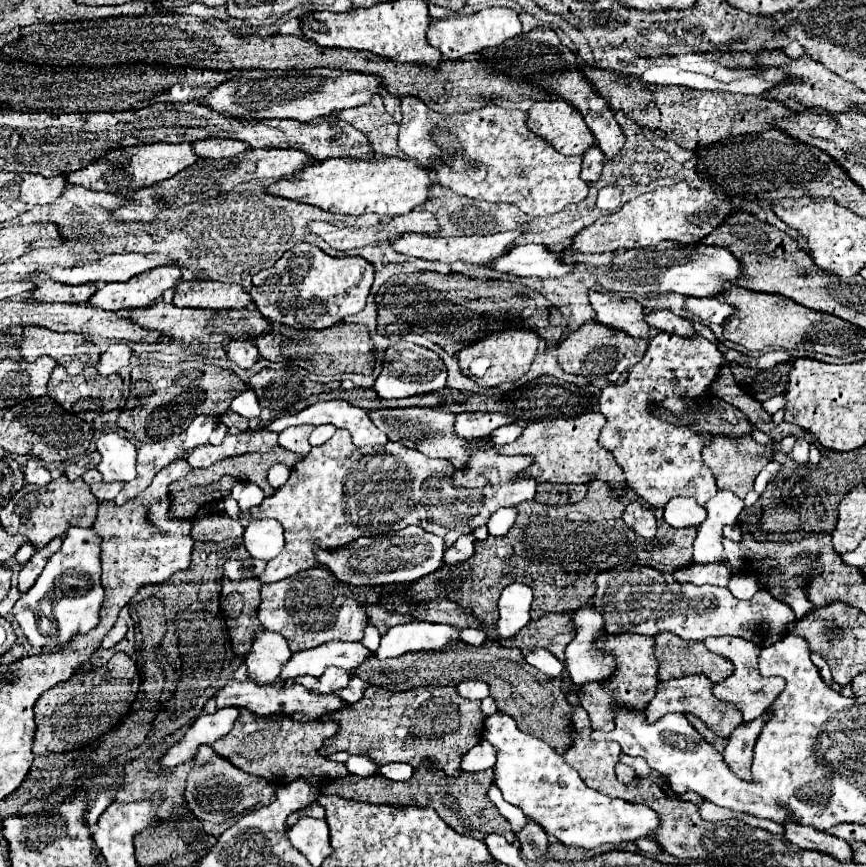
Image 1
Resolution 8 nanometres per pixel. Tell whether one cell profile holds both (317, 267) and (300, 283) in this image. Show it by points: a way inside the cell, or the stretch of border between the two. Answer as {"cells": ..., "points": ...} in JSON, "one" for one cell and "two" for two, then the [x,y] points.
{"cells":"one","points":[[301,287]]}

